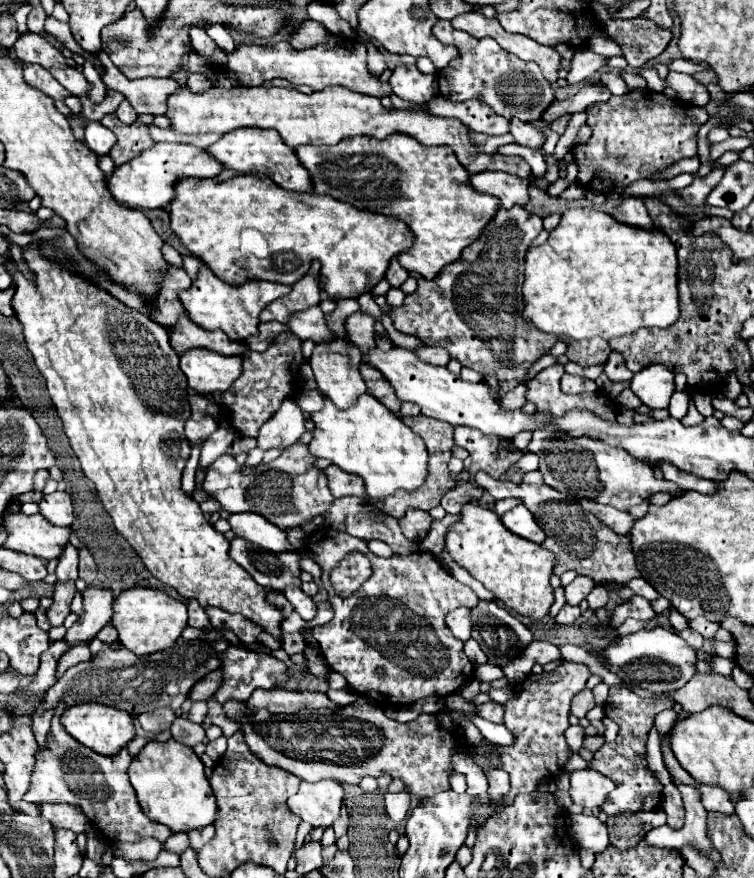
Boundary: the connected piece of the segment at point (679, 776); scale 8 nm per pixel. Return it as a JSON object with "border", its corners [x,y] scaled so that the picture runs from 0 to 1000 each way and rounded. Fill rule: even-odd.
{"border":[[[883,836],[878,841],[878,863],[881,863],[881,872],[889,882],[889,888],[894,893],[923,893],[920,886],[902,872],[902,868],[897,866],[897,861],[891,859],[891,852],[889,852],[889,836]]]}

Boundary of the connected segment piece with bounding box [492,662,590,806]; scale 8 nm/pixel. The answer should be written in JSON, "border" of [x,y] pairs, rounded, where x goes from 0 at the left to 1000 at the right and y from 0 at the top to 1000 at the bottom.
{"border":[[[748,754],[740,759],[740,763],[703,768],[700,774],[695,774],[695,779],[687,781],[687,788],[682,788],[679,797],[668,802],[668,825],[671,829],[676,829],[676,834],[684,834],[684,847],[674,852],[658,850],[658,856],[653,859],[653,868],[676,882],[679,895],[674,911],[668,911],[668,916],[663,918],[671,918],[690,902],[708,902],[714,888],[735,886],[743,879],[748,879],[751,868],[761,859],[748,841],[748,831],[756,827],[756,797],[769,786],[775,786],[780,772],[780,759]]]}

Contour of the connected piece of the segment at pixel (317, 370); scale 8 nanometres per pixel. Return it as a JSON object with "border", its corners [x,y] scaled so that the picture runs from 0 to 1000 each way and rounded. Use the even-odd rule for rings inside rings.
{"border":[[[440,387],[440,392],[424,392],[411,405],[411,417],[419,428],[422,444],[435,451],[448,465],[464,465],[485,446],[485,437],[475,424],[477,399],[456,387]],[[462,394],[456,403],[438,401],[435,396]]]}

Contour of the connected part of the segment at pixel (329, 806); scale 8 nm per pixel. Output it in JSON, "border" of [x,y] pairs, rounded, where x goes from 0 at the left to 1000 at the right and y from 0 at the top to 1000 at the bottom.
{"border":[[[424,888],[424,891],[398,891],[398,900],[382,909],[382,918],[393,925],[403,936],[411,936],[416,943],[422,941],[440,941],[443,934],[451,932],[451,918],[456,911],[456,897],[443,888]]]}

